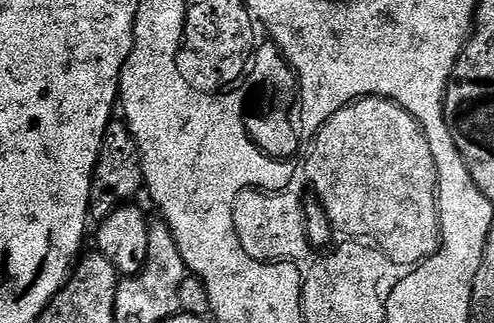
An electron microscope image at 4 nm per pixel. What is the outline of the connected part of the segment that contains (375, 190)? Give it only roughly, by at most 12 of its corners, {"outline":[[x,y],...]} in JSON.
{"outline":[[380,96],[328,118],[306,180],[394,266],[438,252],[422,127]]}

